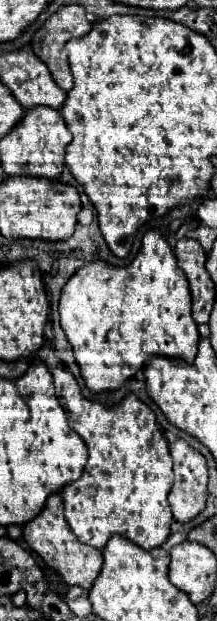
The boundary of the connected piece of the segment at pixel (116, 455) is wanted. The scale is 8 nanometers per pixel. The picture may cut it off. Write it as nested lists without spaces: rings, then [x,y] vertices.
[[[54,368],[52,376],[56,384],[56,396],[60,404],[66,408],[70,428],[78,432],[88,446],[88,462],[82,478],[62,488],[66,520],[72,532],[78,536],[78,540],[94,548],[104,548],[112,534],[120,534],[132,540],[134,544],[142,546],[144,550],[158,548],[168,538],[170,524],[174,520],[166,498],[174,484],[174,470],[172,456],[168,452],[168,442],[156,424],[154,412],[144,402],[140,402],[138,396],[132,392],[116,406],[104,406],[96,400],[84,398],[76,378],[66,368]]]

